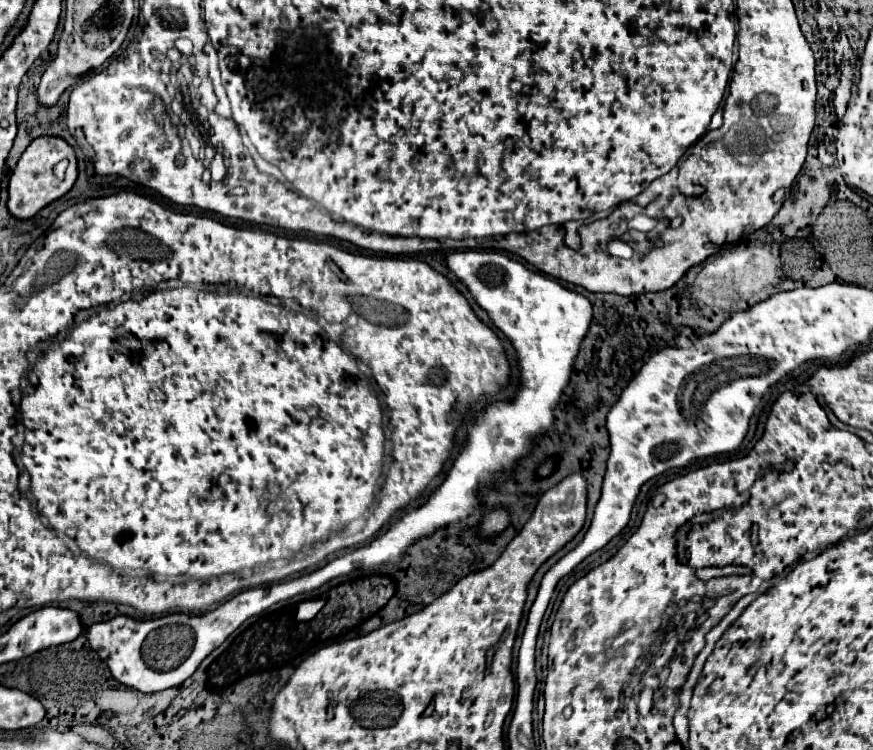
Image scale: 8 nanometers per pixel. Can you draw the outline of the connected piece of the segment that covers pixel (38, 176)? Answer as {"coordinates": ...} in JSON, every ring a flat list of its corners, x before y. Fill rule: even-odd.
{"coordinates":[[36,137,28,147,26,151,22,153,16,169,12,171,10,175,10,187,8,187,8,209,12,215,16,215,18,219,28,219,28,217,34,217,44,205,56,201,58,197,62,197,64,193,70,191,70,187,74,185,78,177,78,161,76,161,76,155,74,155,74,149,62,139,62,137],[62,159,68,159,68,169,64,173,64,179,58,181,54,175,52,175,52,167,62,161]]}

